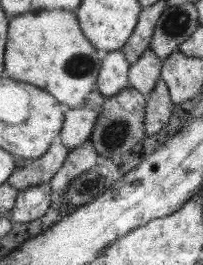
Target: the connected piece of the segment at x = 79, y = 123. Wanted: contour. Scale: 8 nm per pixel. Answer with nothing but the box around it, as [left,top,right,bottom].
[60,89,108,150]

